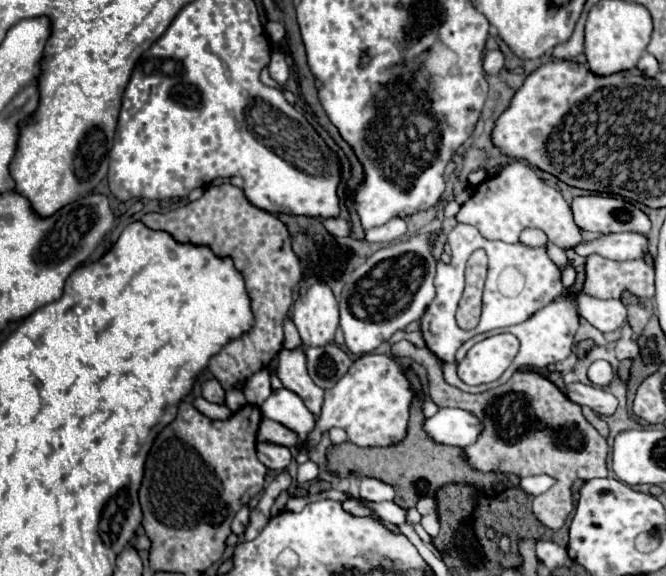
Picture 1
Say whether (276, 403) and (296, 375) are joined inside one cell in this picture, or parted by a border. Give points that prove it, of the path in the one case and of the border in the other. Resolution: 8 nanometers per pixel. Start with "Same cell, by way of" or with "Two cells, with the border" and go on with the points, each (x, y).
Two cells, with the border (283, 387), (297, 394), (297, 396), (299, 396), (299, 398), (303, 400), (303, 404), (305, 404), (305, 406), (315, 416)

